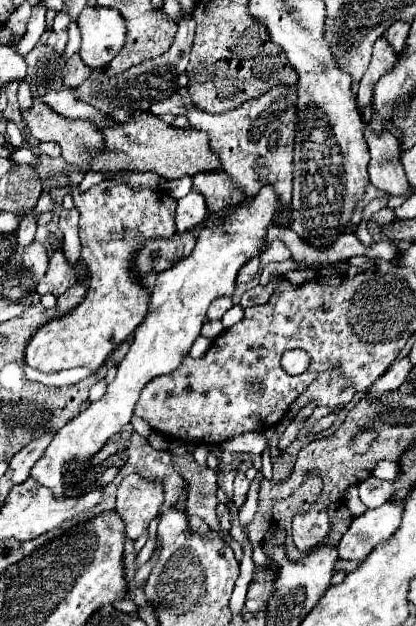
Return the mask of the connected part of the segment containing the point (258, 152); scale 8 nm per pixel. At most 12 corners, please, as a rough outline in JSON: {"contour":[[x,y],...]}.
{"contour":[[295,85],[211,115],[179,93],[153,115],[209,135],[251,199],[273,185],[291,203]]}

